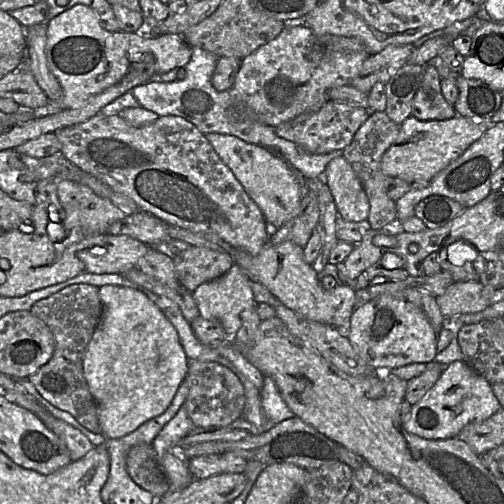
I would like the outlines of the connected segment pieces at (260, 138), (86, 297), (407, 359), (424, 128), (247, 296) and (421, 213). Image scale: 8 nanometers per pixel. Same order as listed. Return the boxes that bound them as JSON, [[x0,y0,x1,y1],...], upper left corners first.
[[131,47,342,179],[28,284,102,434],[347,296,437,368],[381,115,490,183],[192,264,256,337],[414,195,465,229]]

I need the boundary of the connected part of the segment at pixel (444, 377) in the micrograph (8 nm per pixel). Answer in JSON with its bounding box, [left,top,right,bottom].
[403,361,501,440]

